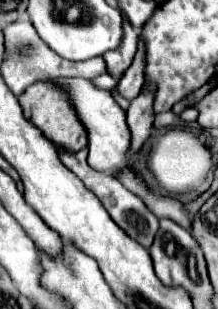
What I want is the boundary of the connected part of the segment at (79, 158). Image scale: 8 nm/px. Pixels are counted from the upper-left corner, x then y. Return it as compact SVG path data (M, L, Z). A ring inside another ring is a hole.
M57 147L57 153L59 153L61 163L63 163L65 167L69 167L69 169L85 183L85 187L99 197L99 201L103 203L103 207L107 209L107 213L111 215L111 219L113 219L133 241L137 241L139 245L143 245L145 249L149 249L151 243L153 243L153 237L155 237L155 233L157 233L157 229L159 229L159 219L147 209L147 205L143 203L143 199L137 197L135 193L131 193L129 189L125 189L119 179L109 179L107 175L99 175L99 171L93 171L93 167L89 167L89 163L87 163L87 149L69 153L69 151Z

